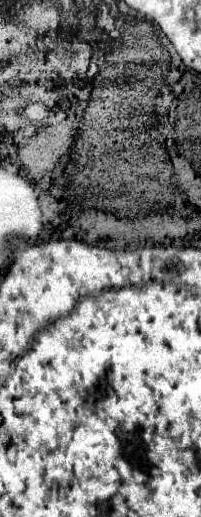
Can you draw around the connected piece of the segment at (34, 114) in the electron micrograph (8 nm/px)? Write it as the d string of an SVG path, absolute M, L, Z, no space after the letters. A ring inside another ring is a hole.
M33 103L33 105L25 107L23 115L25 115L27 119L31 119L31 121L45 121L45 117L47 117L45 107L43 107L43 105L37 105L37 103Z

